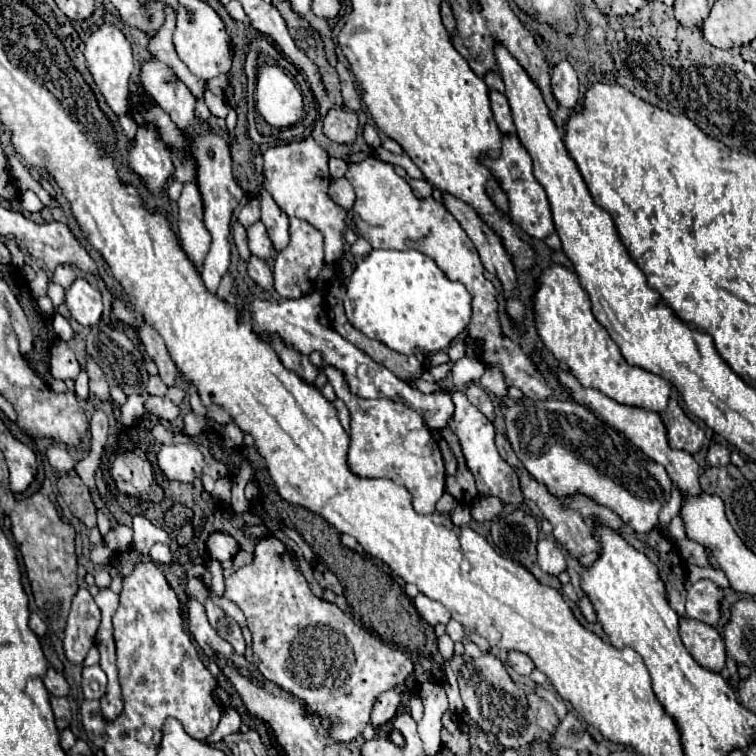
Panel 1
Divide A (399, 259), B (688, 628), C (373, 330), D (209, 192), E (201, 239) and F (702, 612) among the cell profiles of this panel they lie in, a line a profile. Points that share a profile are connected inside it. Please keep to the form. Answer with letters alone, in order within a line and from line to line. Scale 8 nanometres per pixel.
A C
B
D
E
F

